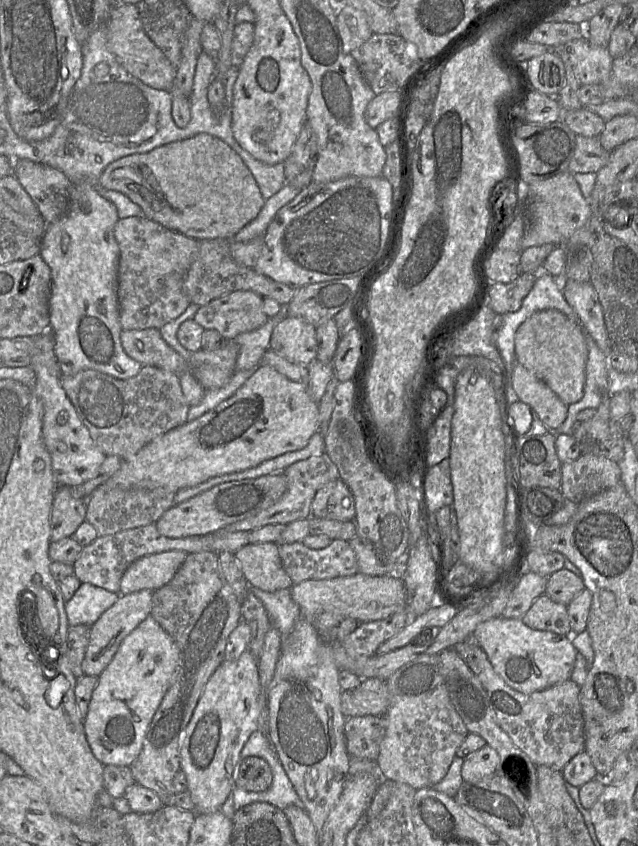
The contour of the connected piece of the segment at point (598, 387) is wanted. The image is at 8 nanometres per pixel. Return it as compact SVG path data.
M585 329L584 337L588 350L584 394L580 401L568 405L567 418L562 425L555 430L550 430L555 436L572 435L575 423L578 423L577 414L586 408L597 409L602 402L603 394L608 392L609 361Z

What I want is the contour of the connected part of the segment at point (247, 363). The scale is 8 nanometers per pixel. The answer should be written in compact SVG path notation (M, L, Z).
M277 314L270 317L260 328L238 335L234 341L239 345L236 371L257 369L264 353L270 348L270 339L274 327L280 319Z

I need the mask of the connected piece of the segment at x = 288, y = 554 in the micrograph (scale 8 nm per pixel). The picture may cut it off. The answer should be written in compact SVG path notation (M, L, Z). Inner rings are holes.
M332 540L323 549L310 549L302 542L280 545L282 566L294 584L359 573L355 552L349 541Z

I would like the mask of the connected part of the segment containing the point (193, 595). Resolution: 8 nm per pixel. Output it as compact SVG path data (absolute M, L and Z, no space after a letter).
M204 551L187 554L173 579L153 592L150 615L174 640L178 662L142 749L129 767L136 783L153 790L163 806L169 806L175 803L173 777L180 770L183 734L208 680L225 660L228 637L242 621L242 604L221 571L219 554Z

